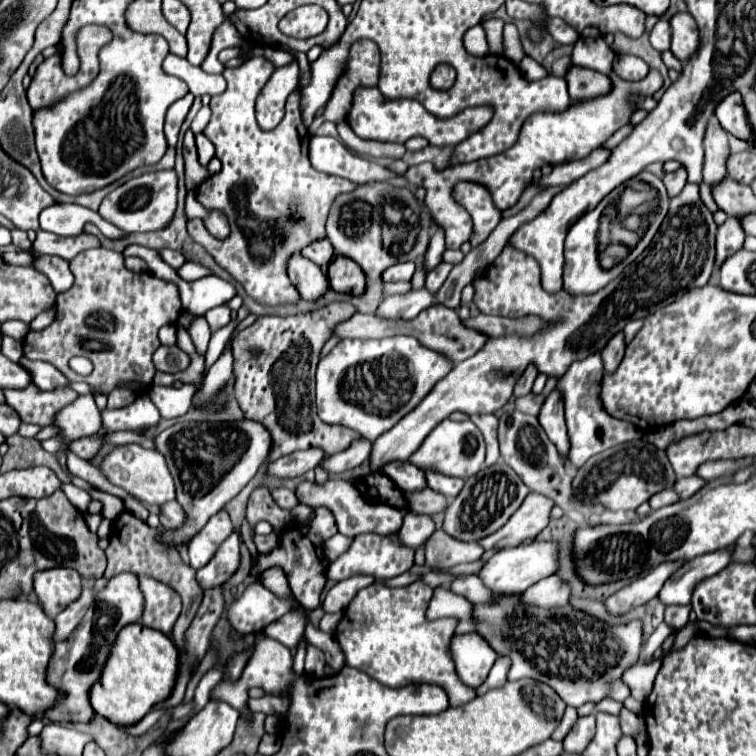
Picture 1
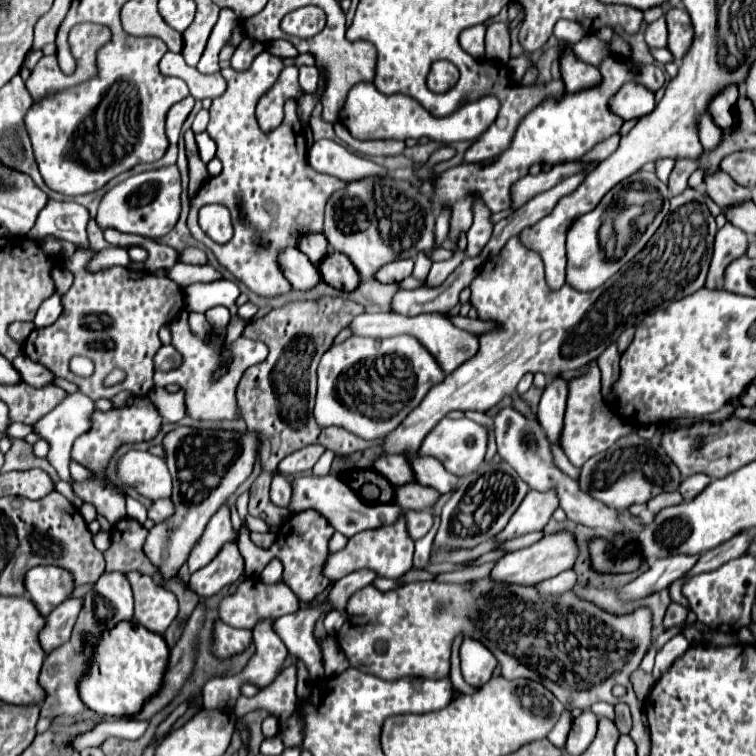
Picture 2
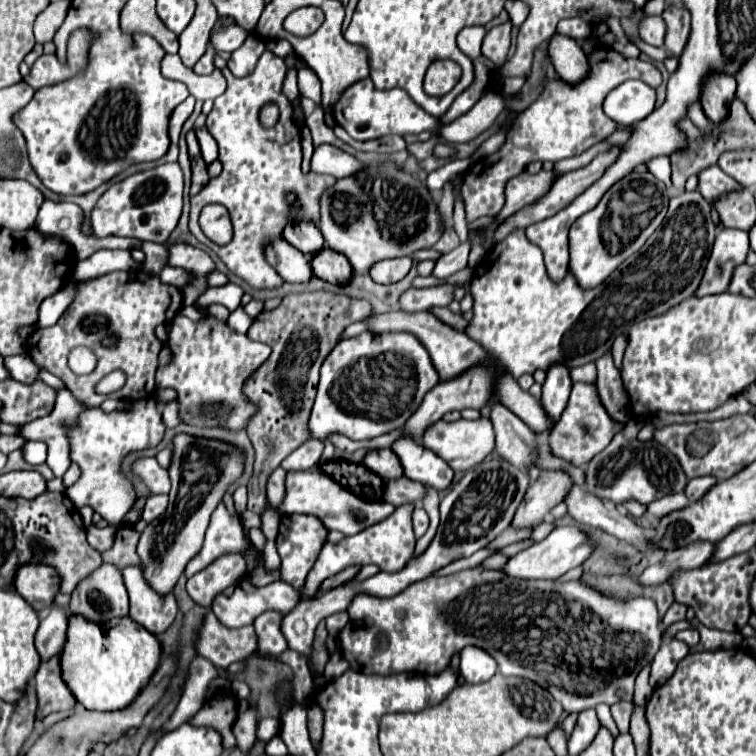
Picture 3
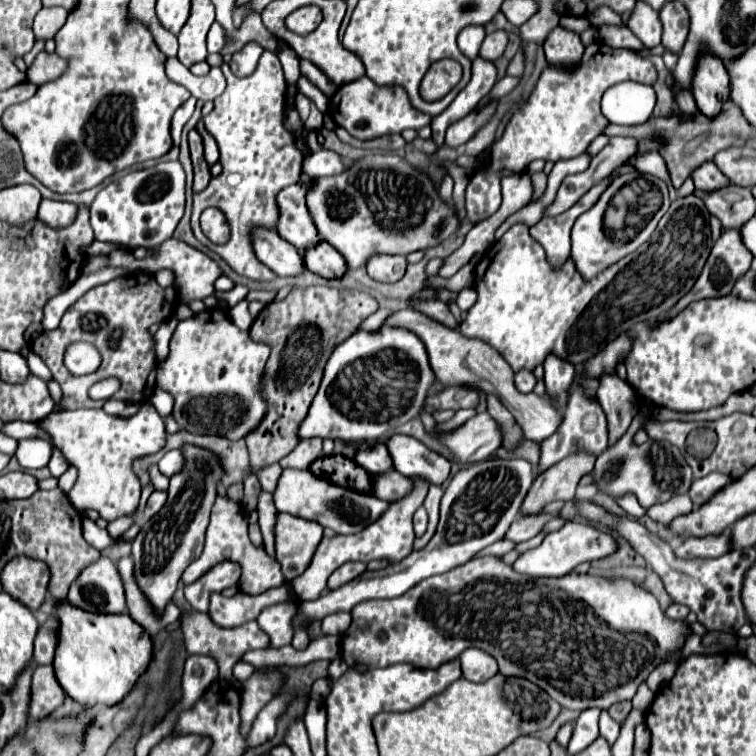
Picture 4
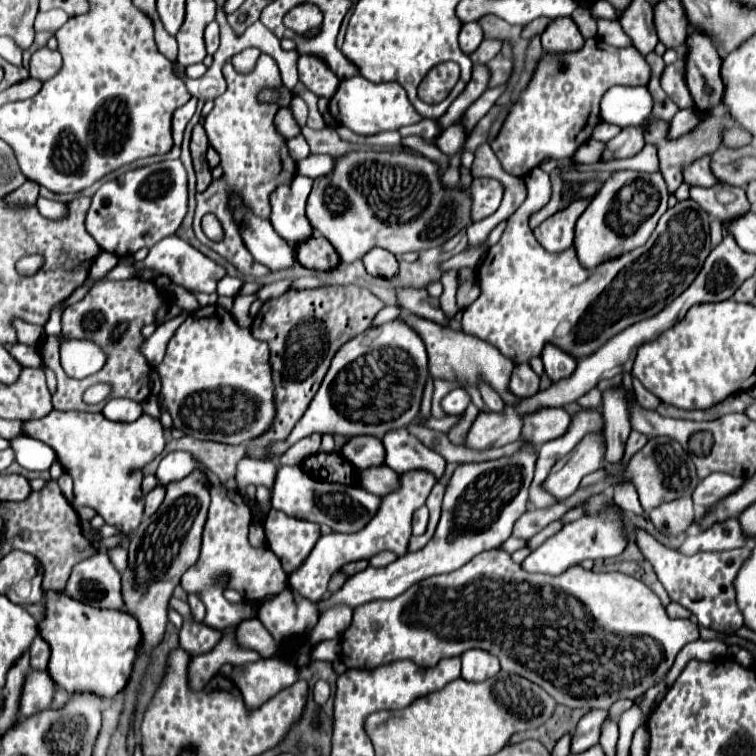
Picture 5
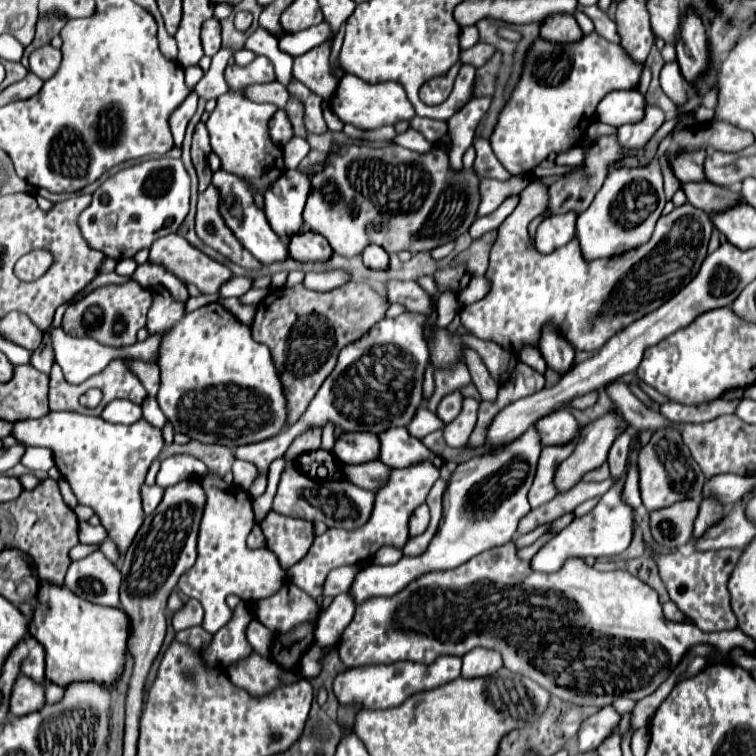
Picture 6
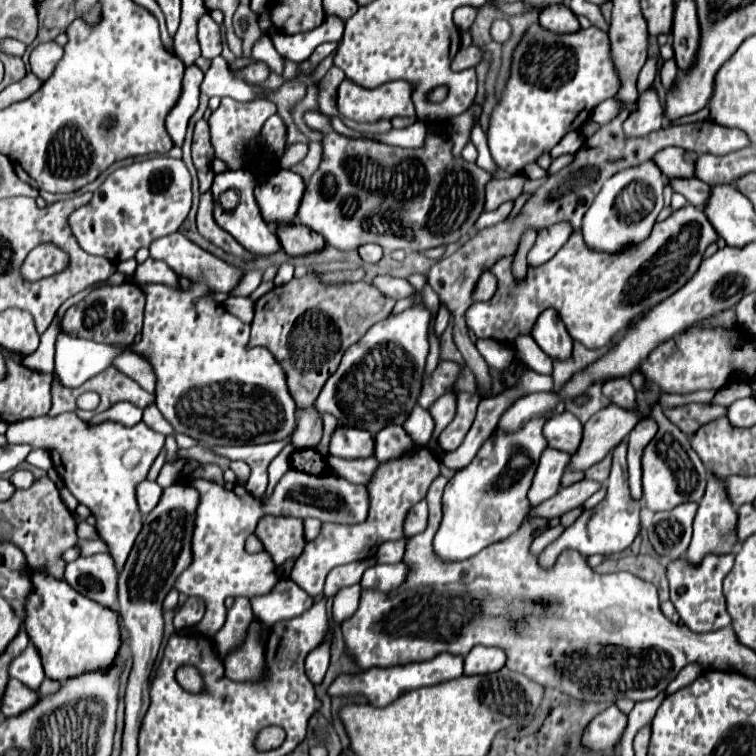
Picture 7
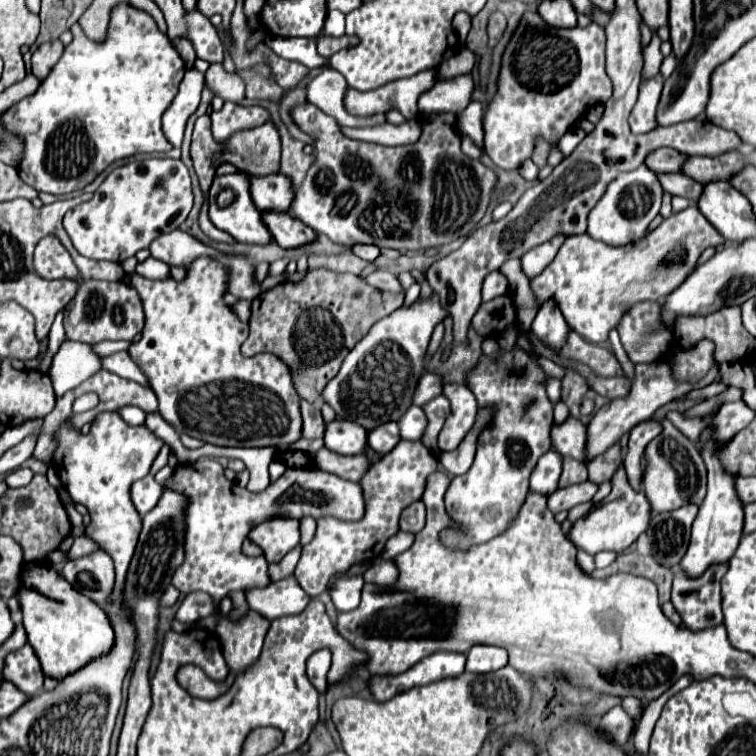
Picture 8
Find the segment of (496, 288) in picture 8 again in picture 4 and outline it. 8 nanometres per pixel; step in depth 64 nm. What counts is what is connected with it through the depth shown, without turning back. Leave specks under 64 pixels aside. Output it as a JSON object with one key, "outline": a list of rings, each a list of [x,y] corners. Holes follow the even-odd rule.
{"outline":[[[470,286],[470,288],[464,288],[462,292],[460,292],[460,296],[458,296],[458,300],[456,300],[456,304],[460,306],[460,310],[468,310],[468,308],[472,308],[472,304],[476,302],[476,290]]]}

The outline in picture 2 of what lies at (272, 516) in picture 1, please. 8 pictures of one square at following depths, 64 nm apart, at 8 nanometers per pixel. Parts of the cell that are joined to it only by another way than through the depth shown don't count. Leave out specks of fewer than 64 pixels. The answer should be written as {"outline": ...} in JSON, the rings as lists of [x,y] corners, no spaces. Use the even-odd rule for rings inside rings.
{"outline":[[[322,298],[320,302],[294,302],[294,304],[288,304],[286,308],[280,308],[280,310],[272,310],[268,312],[266,316],[262,318],[256,318],[254,322],[250,322],[242,336],[248,338],[248,340],[258,340],[258,342],[264,342],[268,346],[268,356],[266,360],[262,360],[260,364],[248,368],[248,372],[244,372],[240,384],[238,384],[238,390],[236,390],[236,400],[238,400],[238,408],[240,408],[240,414],[242,418],[246,420],[248,428],[250,430],[256,430],[260,434],[260,440],[262,440],[262,446],[260,446],[260,462],[264,466],[264,472],[256,478],[256,482],[252,484],[250,488],[250,504],[248,504],[248,514],[250,516],[256,516],[256,518],[262,518],[266,524],[270,526],[280,526],[288,516],[290,516],[290,510],[288,508],[280,508],[276,504],[272,504],[272,500],[268,500],[268,492],[270,492],[270,474],[276,472],[276,466],[278,462],[300,450],[300,448],[306,448],[310,444],[320,444],[324,446],[326,450],[332,450],[336,454],[352,454],[356,450],[366,450],[370,446],[376,446],[380,444],[382,440],[376,440],[376,442],[366,442],[366,440],[360,440],[358,436],[352,436],[352,432],[348,432],[346,428],[320,428],[312,416],[312,408],[314,408],[314,396],[316,396],[316,366],[320,362],[320,356],[332,346],[332,340],[338,336],[338,332],[342,328],[346,328],[354,316],[362,314],[364,308],[352,300],[346,300],[346,298]]]}

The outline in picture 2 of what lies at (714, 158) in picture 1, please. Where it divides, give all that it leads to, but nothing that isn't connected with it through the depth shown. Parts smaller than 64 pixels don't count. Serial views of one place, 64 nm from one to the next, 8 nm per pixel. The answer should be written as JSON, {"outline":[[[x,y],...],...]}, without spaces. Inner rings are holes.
{"outline":[[[708,114],[700,116],[700,118],[698,118],[698,130],[700,130],[700,142],[702,142],[704,150],[716,148],[716,144],[720,144],[722,130],[714,124],[712,116],[708,116]]]}

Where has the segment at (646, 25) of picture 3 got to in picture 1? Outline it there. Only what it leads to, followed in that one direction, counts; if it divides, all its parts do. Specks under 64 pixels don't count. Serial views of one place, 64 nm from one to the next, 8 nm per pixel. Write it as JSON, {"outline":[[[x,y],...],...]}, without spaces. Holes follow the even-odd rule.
{"outline":[[[660,18],[654,26],[654,30],[650,32],[650,42],[656,50],[666,52],[670,50],[670,42],[672,42],[672,30],[670,30],[670,22],[666,18]]]}

